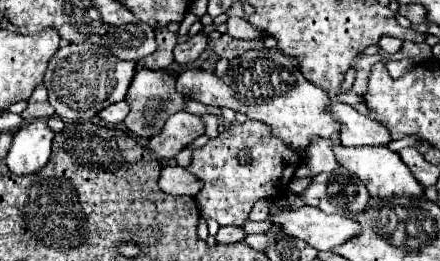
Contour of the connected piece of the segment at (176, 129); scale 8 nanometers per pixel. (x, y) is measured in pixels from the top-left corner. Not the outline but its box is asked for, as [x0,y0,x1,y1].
[149,112,205,160]

